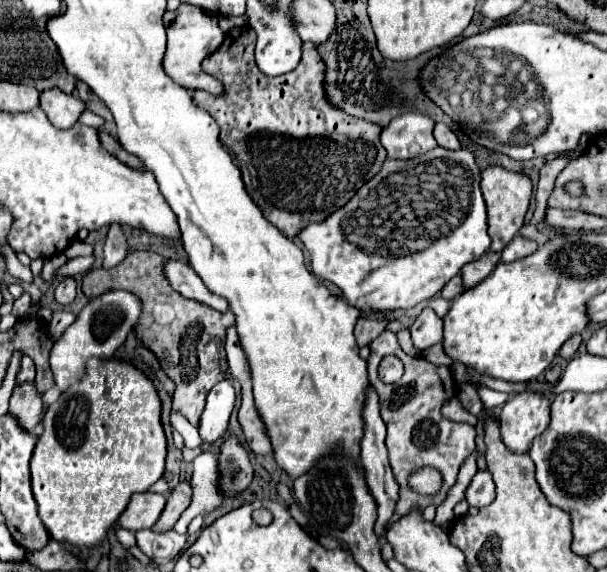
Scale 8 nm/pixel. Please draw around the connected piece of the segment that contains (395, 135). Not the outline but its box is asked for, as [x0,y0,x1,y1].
[381,112,437,158]

